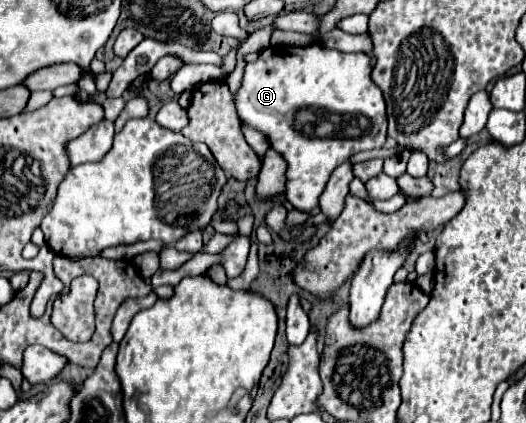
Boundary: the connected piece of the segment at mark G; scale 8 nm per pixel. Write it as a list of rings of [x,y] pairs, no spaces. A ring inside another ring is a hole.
[[[319,42],[315,44],[309,44],[309,46],[303,46],[303,48],[295,48],[295,46],[273,46],[273,48],[267,48],[261,52],[259,60],[253,62],[253,64],[247,64],[245,66],[245,74],[243,74],[243,82],[241,82],[241,88],[239,88],[239,94],[237,94],[237,112],[239,112],[239,118],[243,122],[247,122],[249,126],[261,130],[267,138],[269,138],[269,144],[271,148],[275,148],[277,152],[283,154],[283,158],[287,160],[287,200],[301,212],[313,212],[317,208],[317,200],[319,200],[319,194],[323,192],[331,172],[347,162],[347,158],[355,152],[361,152],[361,150],[375,150],[375,148],[383,148],[385,140],[387,140],[387,114],[385,114],[385,100],[383,100],[383,94],[381,90],[377,88],[377,84],[371,80],[371,58],[367,54],[345,54],[345,52],[339,52],[339,50],[331,50],[331,48],[325,48],[321,46]]]

